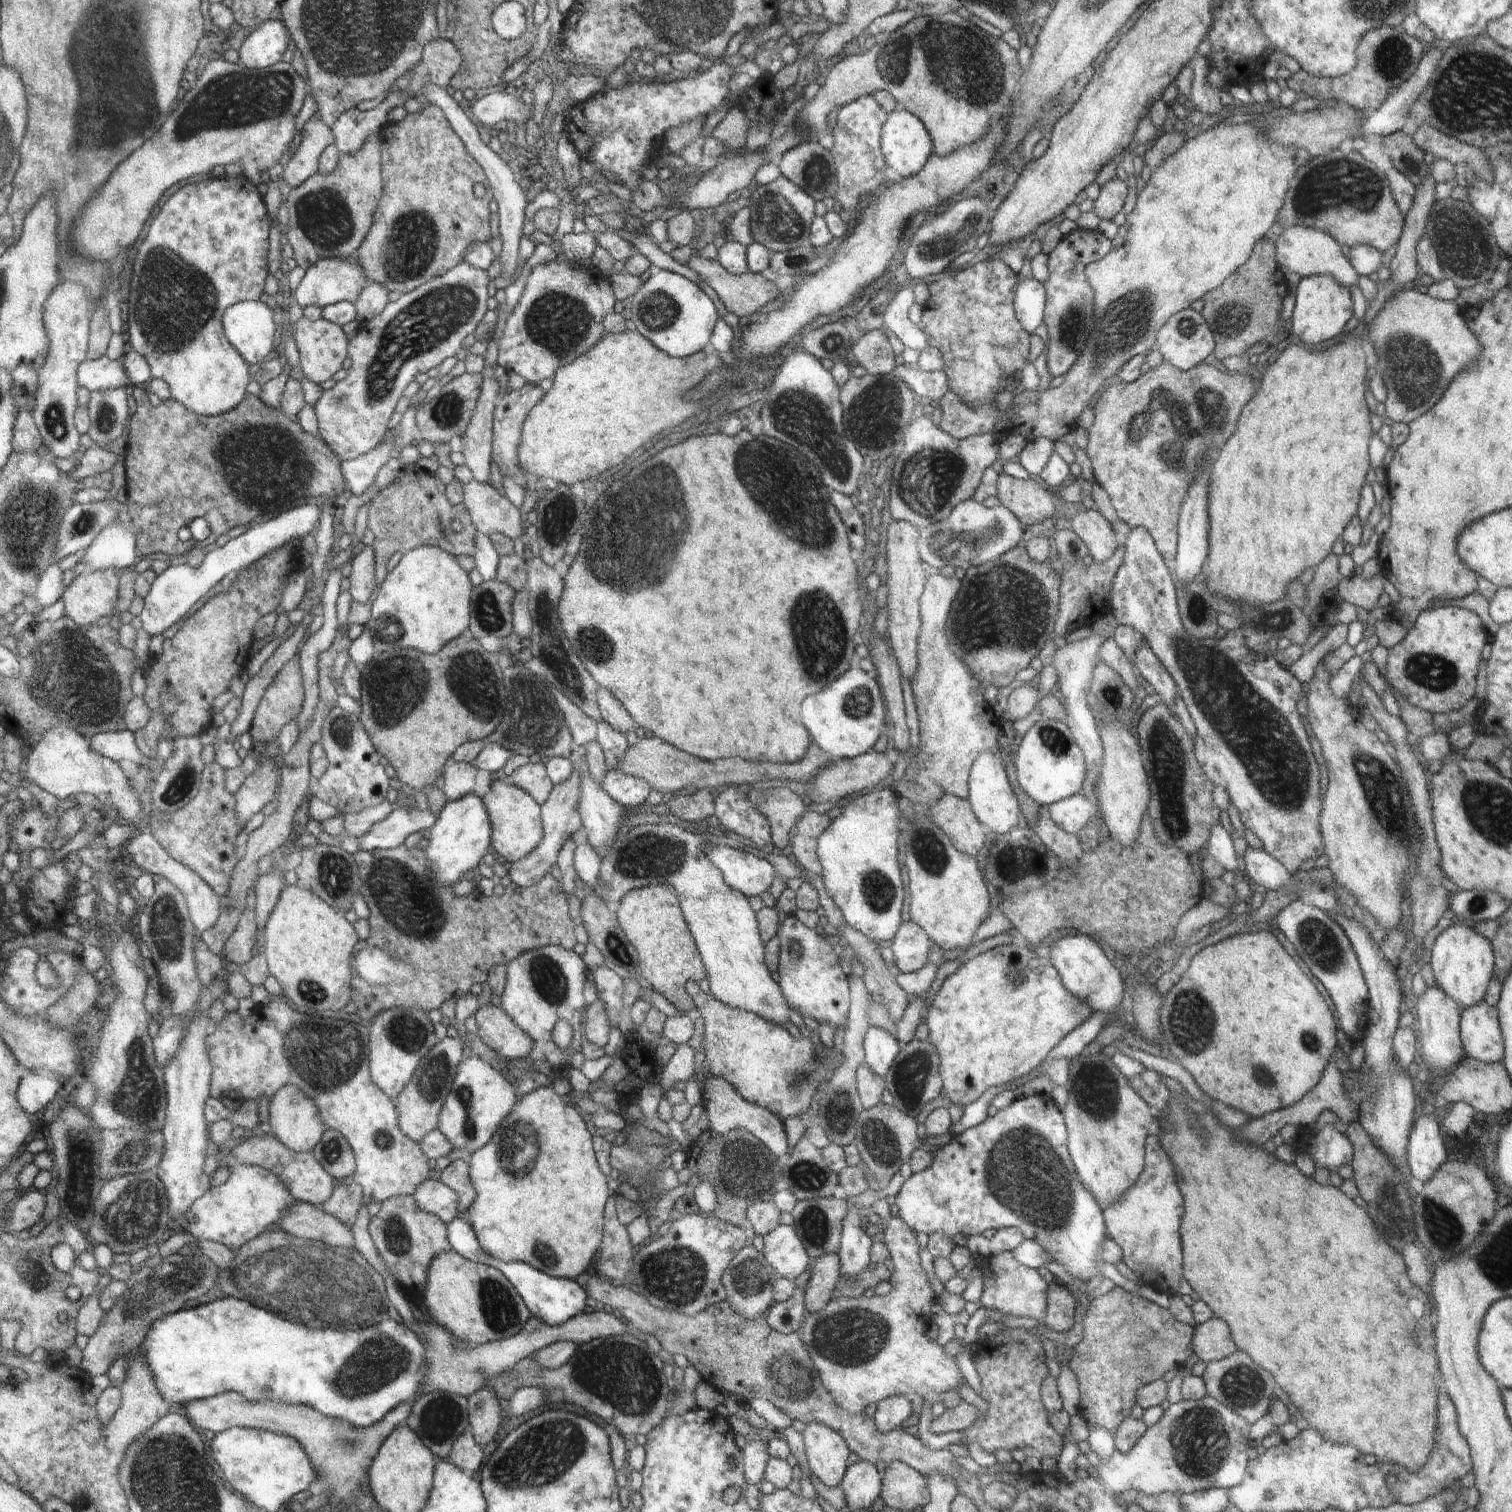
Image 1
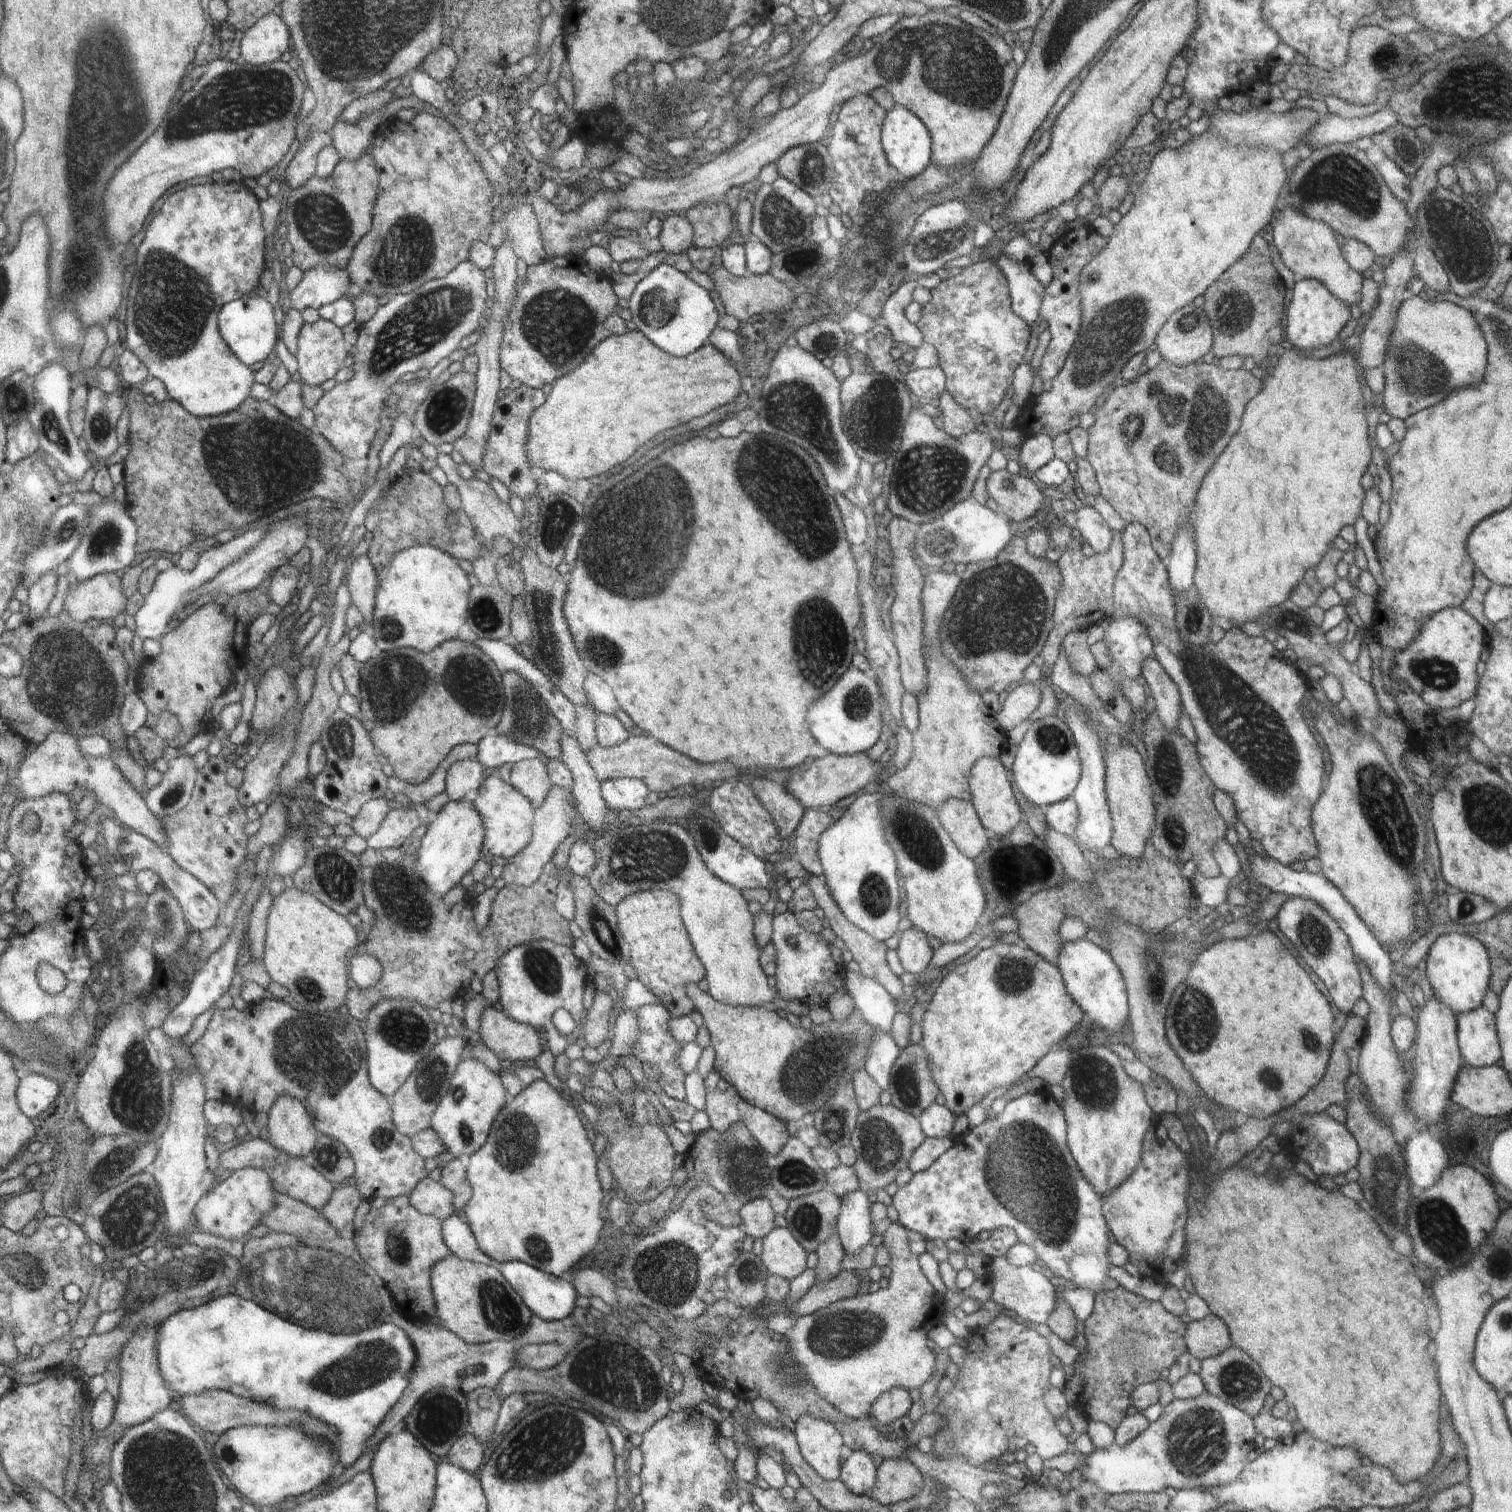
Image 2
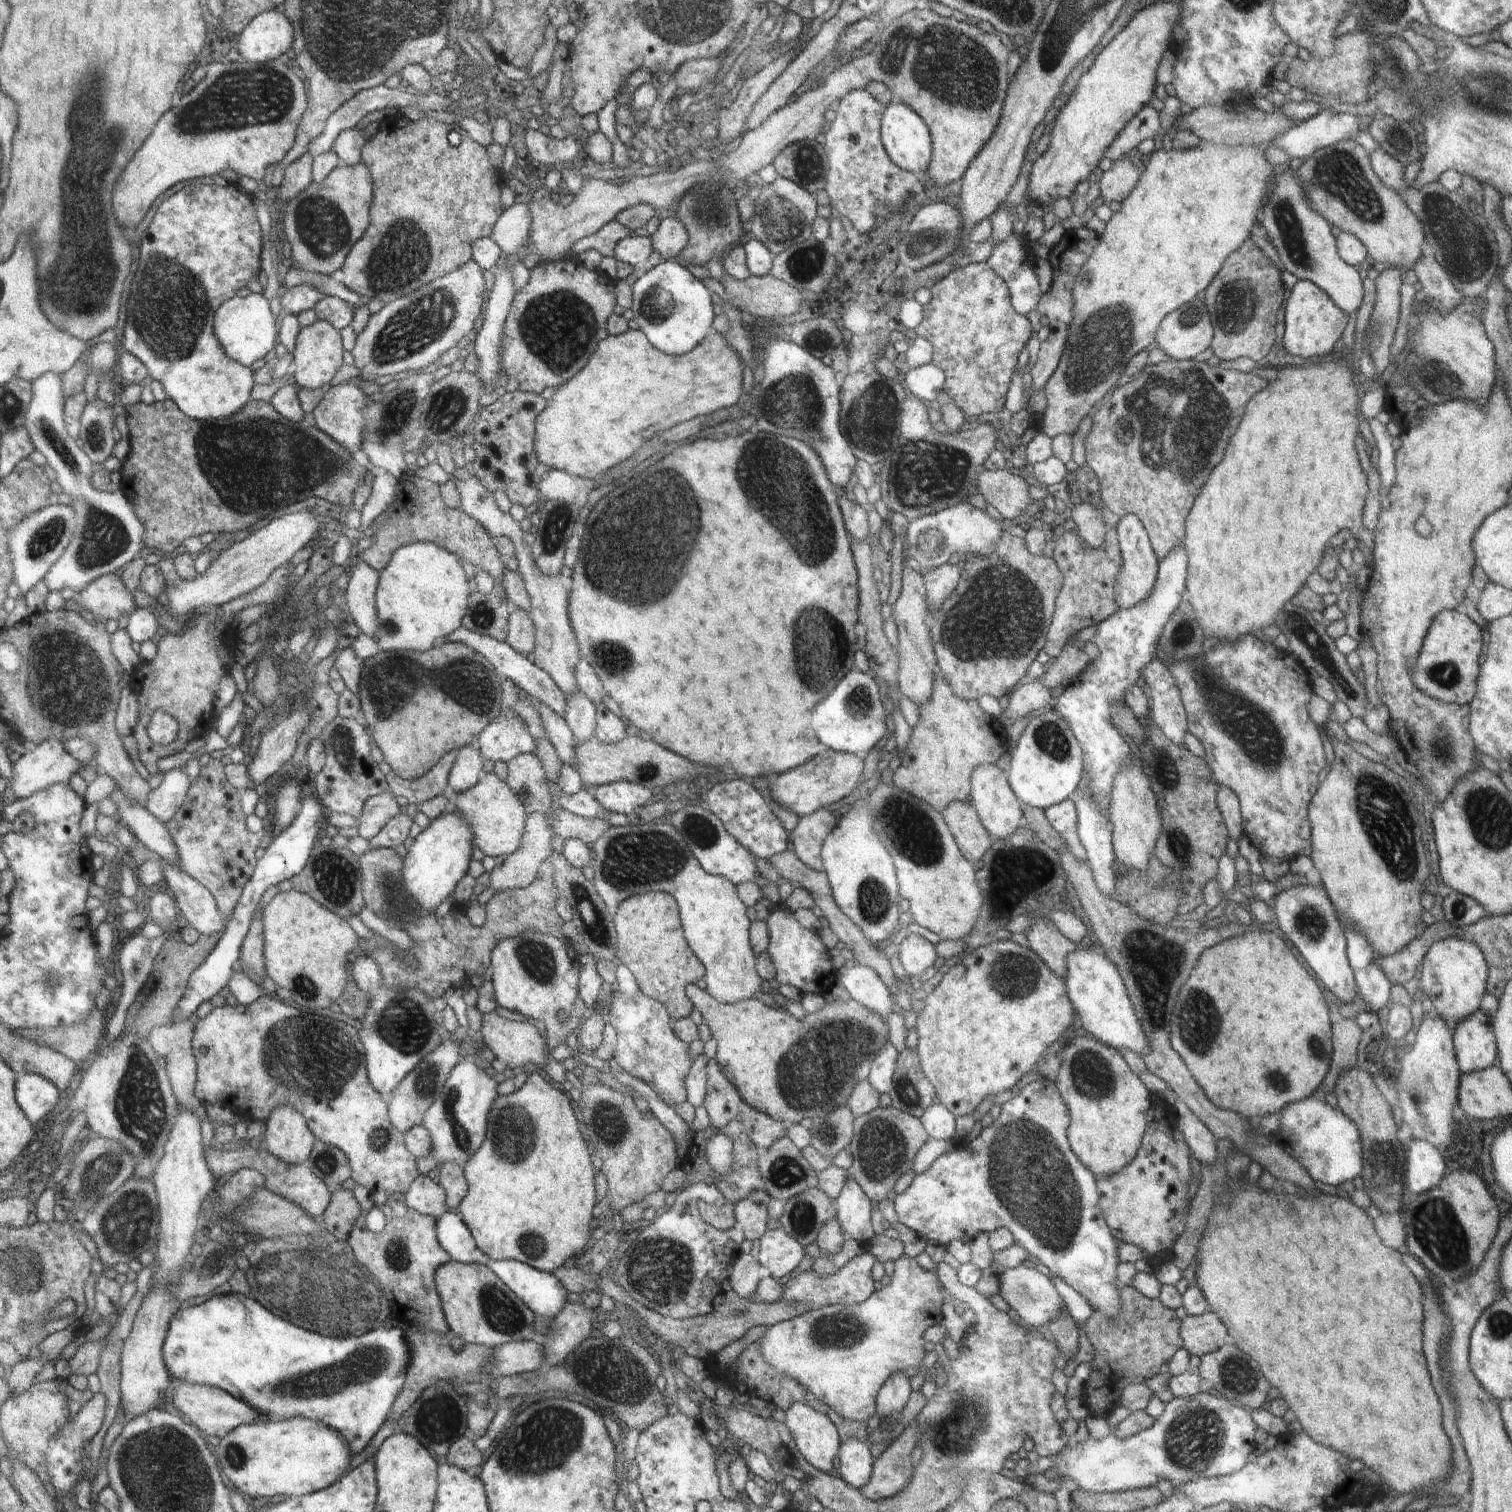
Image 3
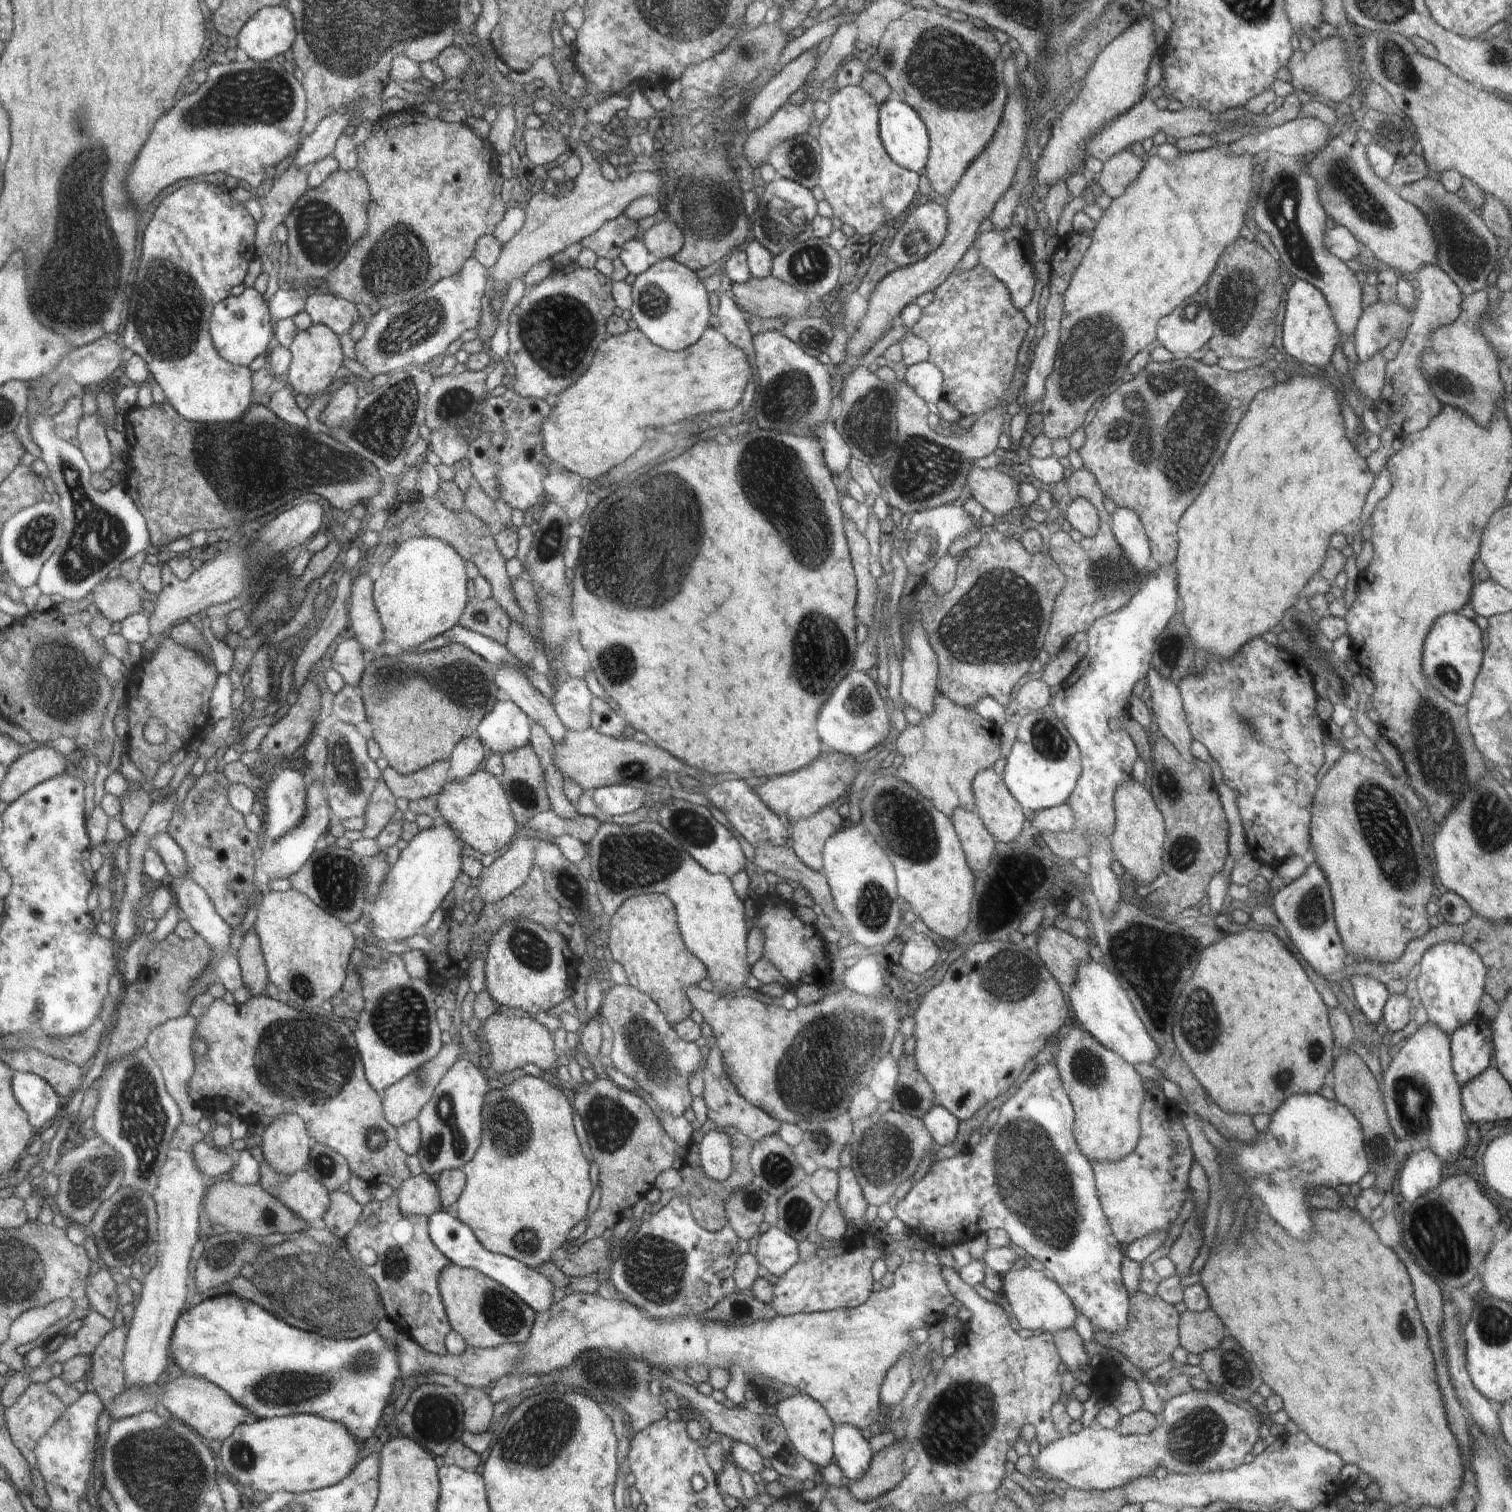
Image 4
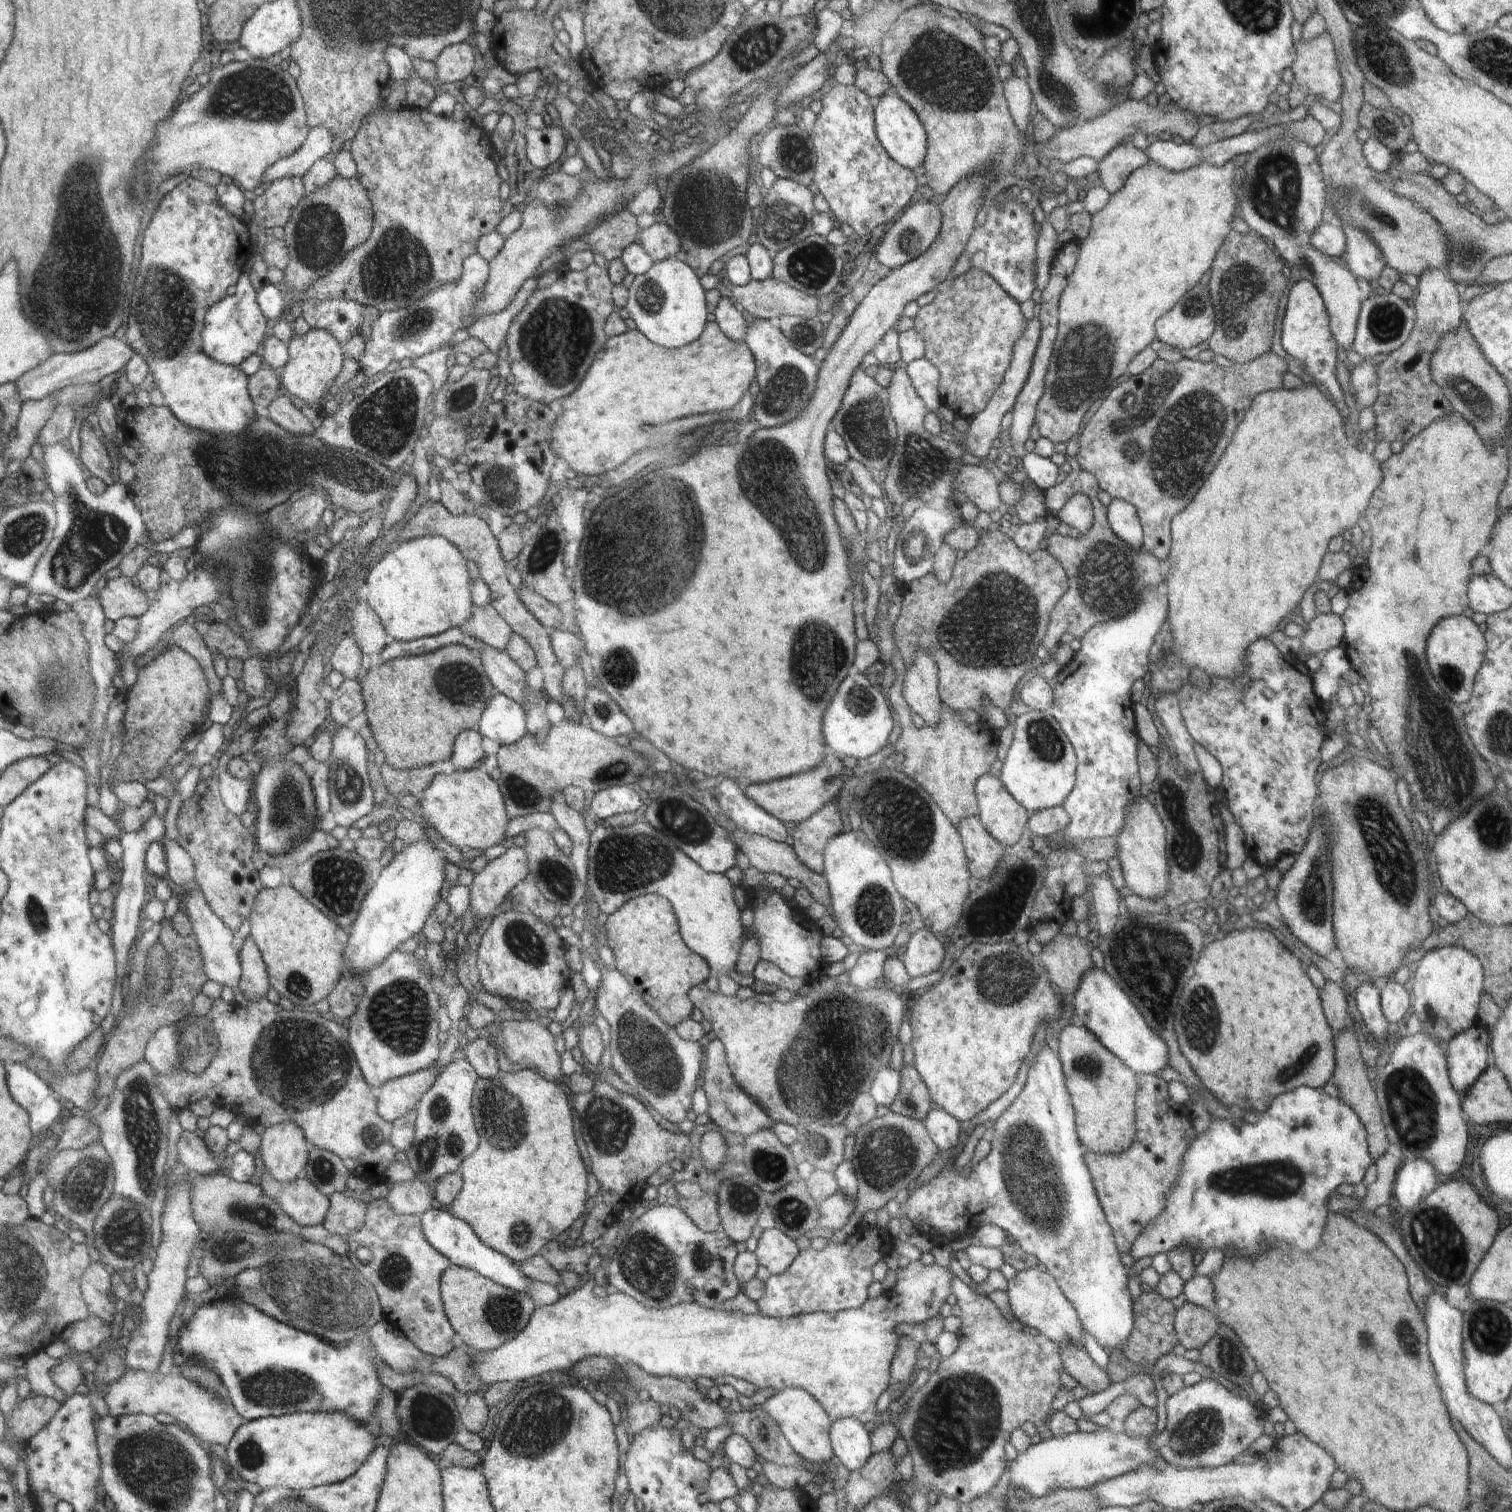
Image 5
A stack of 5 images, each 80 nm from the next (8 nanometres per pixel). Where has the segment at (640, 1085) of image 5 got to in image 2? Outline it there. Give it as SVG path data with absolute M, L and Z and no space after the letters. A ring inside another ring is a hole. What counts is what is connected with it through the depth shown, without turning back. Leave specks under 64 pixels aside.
M644 1004L636 1009L638 1016L638 1028L640 1028L640 1036L638 1042L634 1046L633 1058L638 1058L640 1062L649 1062L649 1065L642 1065L648 1074L653 1078L656 1088L664 1098L678 1101L685 1101L684 1080L685 1075L678 1062L676 1056L680 1052L680 1045L668 1033L668 1023L670 1022L670 1012L662 1006L662 1004Z

